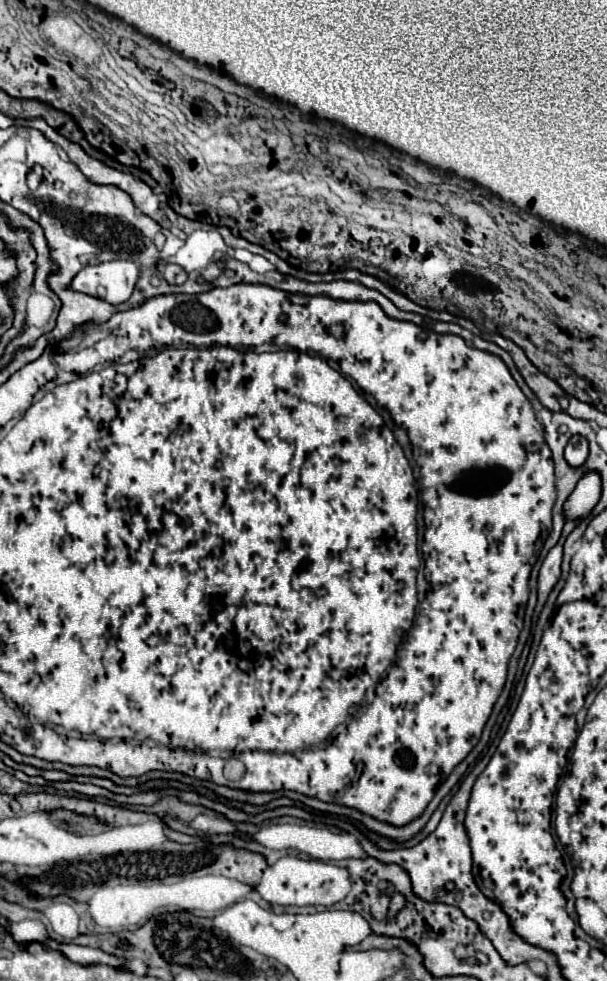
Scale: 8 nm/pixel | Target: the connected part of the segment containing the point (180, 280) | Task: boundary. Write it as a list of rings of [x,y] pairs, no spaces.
[[[167,263],[166,268],[164,268],[164,277],[169,284],[180,285],[183,284],[187,278],[188,274],[184,269],[177,264]]]

